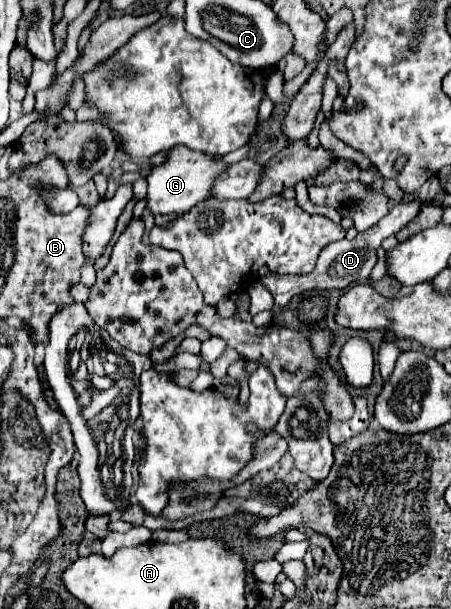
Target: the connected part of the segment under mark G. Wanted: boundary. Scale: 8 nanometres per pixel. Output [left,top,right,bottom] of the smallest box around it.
[148,146,228,214]

